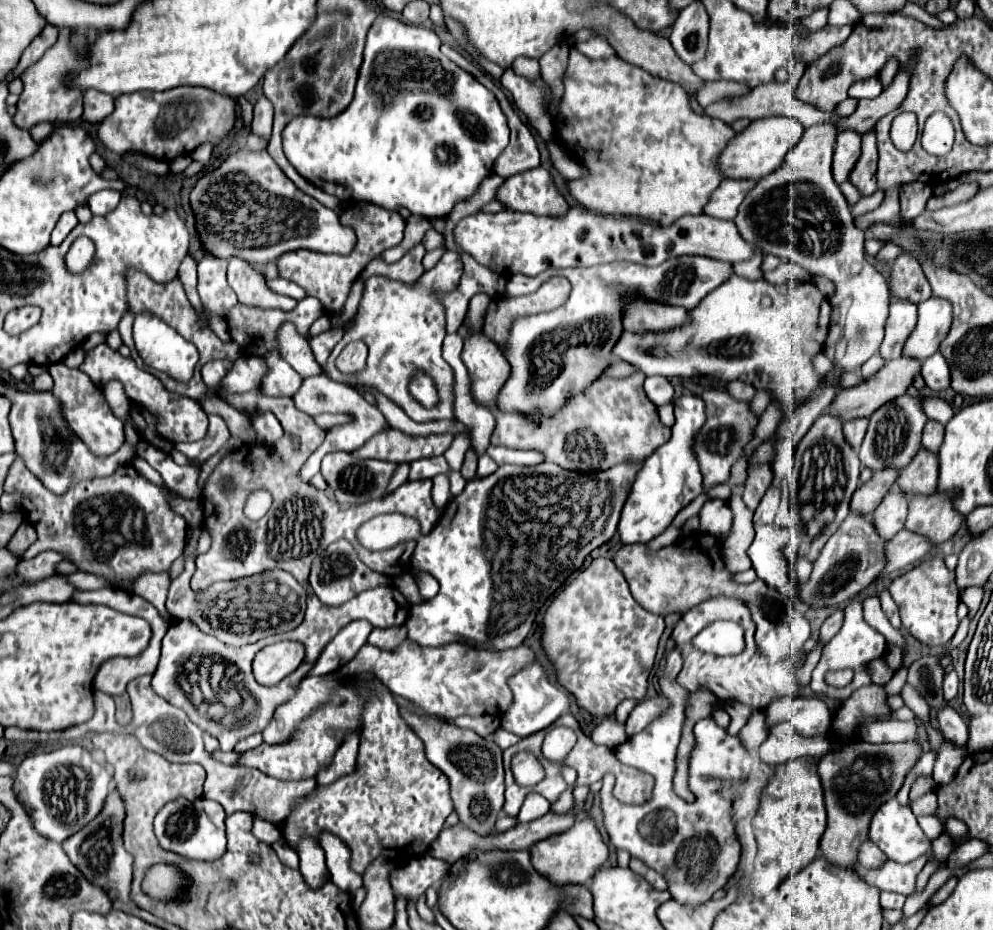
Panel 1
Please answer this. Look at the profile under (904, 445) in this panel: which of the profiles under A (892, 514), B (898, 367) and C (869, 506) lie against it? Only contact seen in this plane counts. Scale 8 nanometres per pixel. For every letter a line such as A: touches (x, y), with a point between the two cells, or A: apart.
A: apart
B: touches (886, 403)
C: touches (886, 468)

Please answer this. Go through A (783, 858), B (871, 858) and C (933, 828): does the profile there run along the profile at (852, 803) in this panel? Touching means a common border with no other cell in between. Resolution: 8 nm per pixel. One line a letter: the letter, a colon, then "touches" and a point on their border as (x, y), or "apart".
A: touches (824, 804)
B: touches (857, 850)
C: apart

